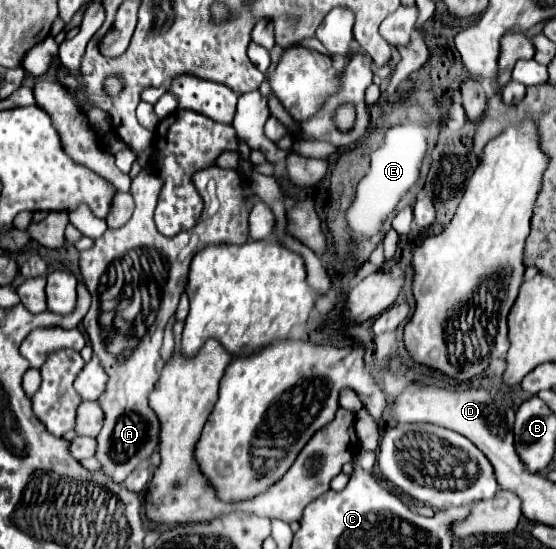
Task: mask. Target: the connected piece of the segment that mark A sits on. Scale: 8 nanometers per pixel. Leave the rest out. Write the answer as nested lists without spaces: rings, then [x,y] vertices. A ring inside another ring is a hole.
[[[212,165],[196,171],[192,175],[192,183],[204,201],[204,209],[200,213],[200,221],[196,223],[196,227],[182,231],[174,237],[164,237],[156,231],[152,215],[164,181],[154,171],[142,169],[132,179],[132,187],[130,187],[130,193],[136,203],[130,221],[120,229],[106,229],[106,233],[94,241],[92,249],[80,251],[80,273],[92,295],[90,311],[86,313],[82,323],[94,353],[100,357],[108,373],[108,387],[98,397],[106,419],[100,435],[96,437],[98,441],[96,459],[102,463],[106,475],[110,475],[118,483],[122,483],[140,463],[146,463],[150,455],[158,449],[160,421],[148,405],[148,395],[154,383],[158,381],[162,333],[166,321],[174,315],[178,307],[178,299],[182,291],[186,289],[192,257],[210,243],[240,245],[248,241],[248,229],[250,229],[248,217],[250,217],[250,209],[256,203],[256,193],[252,191],[250,185],[242,181],[240,173],[236,169],[222,169]],[[130,251],[134,251],[134,255],[140,257],[140,267],[146,267],[142,273],[136,273],[142,277],[134,277],[134,295],[138,295],[138,301],[146,301],[146,317],[142,321],[142,331],[138,331],[140,325],[136,325],[136,331],[118,329],[116,323],[124,321],[122,307],[120,311],[114,311],[116,315],[110,315],[110,323],[102,325],[100,321],[102,319],[100,275],[110,267],[112,261],[122,259]]]

